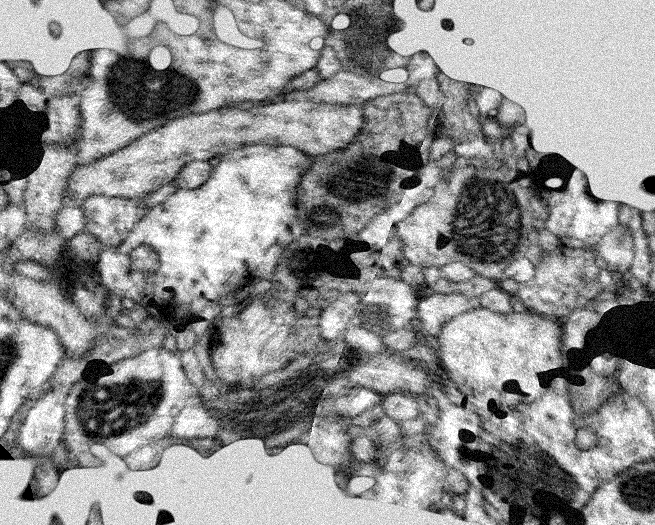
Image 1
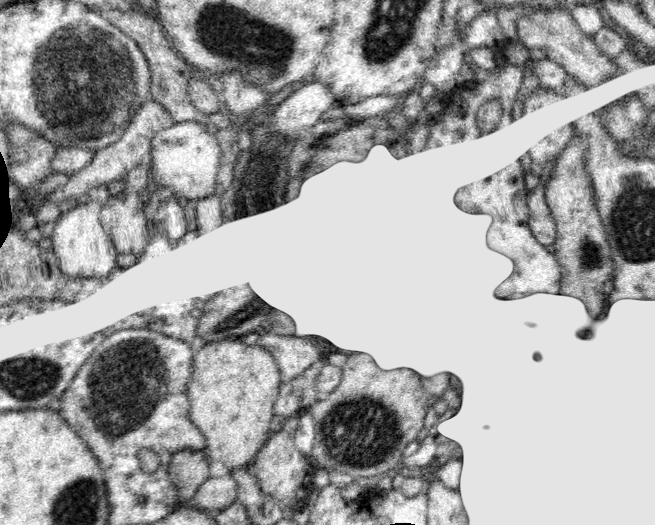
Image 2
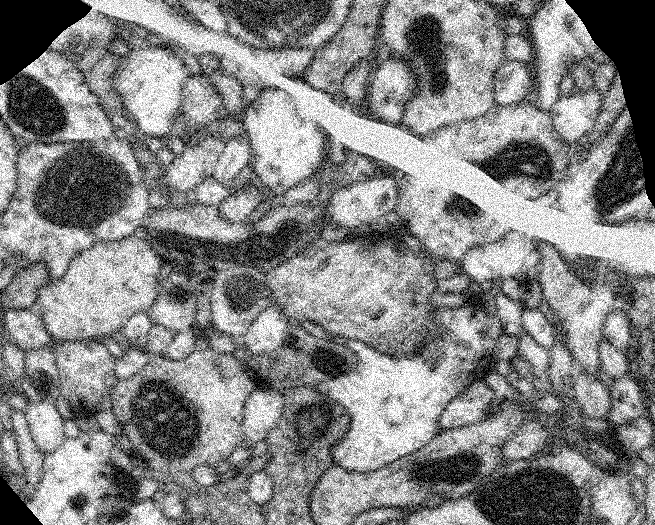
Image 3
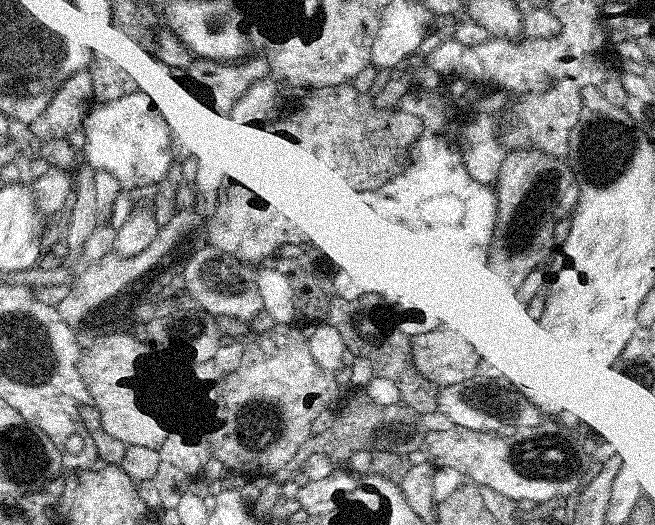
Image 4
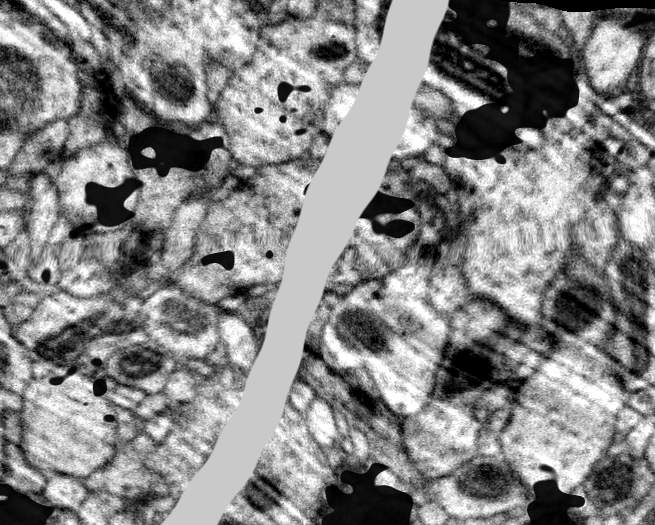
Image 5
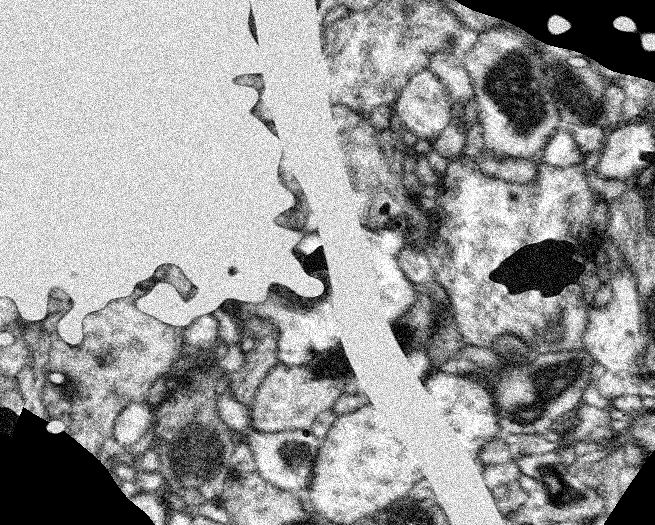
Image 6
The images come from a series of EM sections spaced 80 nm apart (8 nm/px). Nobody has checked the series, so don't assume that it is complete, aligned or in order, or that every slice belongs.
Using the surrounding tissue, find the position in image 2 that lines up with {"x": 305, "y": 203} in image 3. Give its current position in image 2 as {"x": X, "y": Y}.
{"x": 238, "y": 172}

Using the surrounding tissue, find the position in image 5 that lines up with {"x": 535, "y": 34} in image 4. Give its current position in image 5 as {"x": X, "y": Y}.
{"x": 534, "y": 155}

